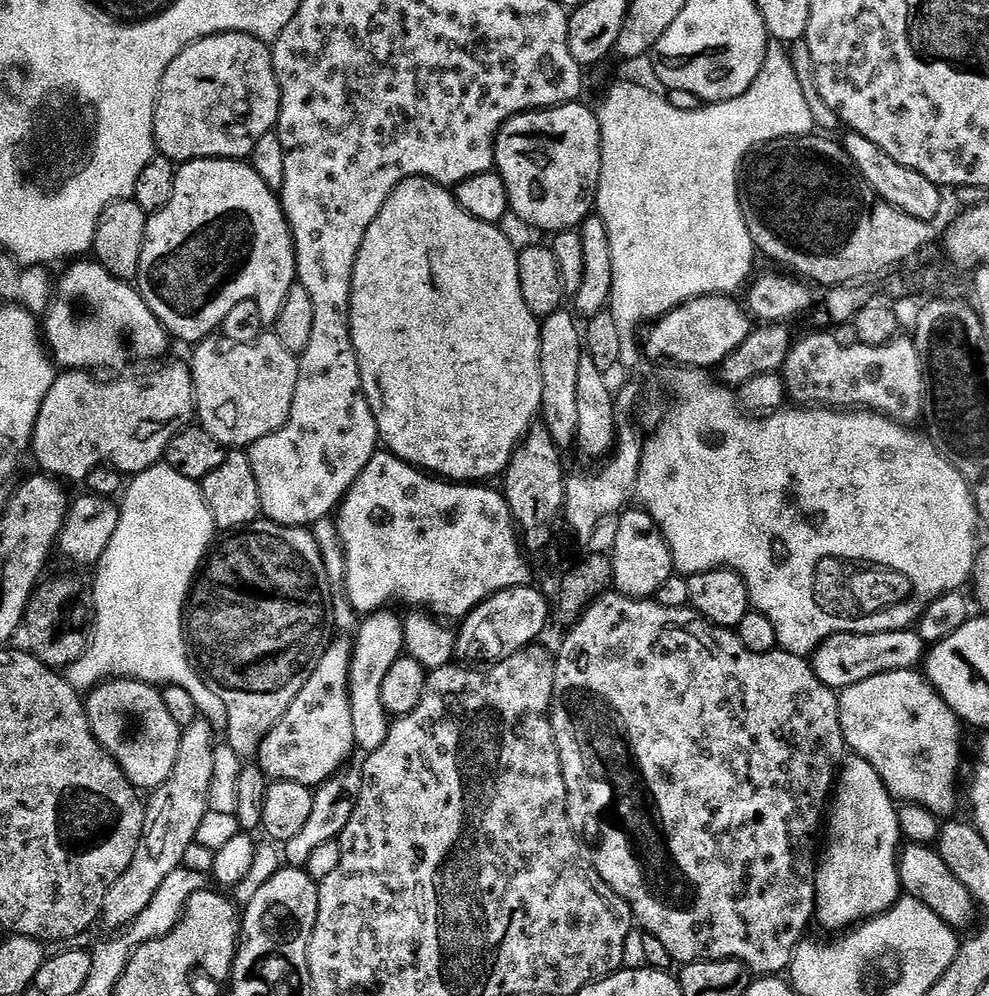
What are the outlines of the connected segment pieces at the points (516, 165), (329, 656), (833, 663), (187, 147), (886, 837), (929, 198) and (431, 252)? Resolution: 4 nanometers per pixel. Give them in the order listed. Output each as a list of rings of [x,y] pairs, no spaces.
[[[584,102],[519,112],[496,134],[495,171],[506,182],[508,207],[541,233],[579,229],[593,211],[600,181],[600,117]]]
[[[333,639],[321,652],[315,668],[308,673],[308,681],[298,690],[296,696],[287,701],[288,709],[272,725],[266,738],[260,744],[258,765],[269,781],[289,780],[309,786],[319,786],[335,775],[345,765],[348,755],[356,748],[354,722],[350,714],[348,694],[348,670],[352,661],[352,644],[349,641]]]
[[[916,630],[874,633],[869,636],[853,636],[850,633],[834,633],[821,640],[810,657],[812,669],[827,688],[843,690],[883,672],[912,670],[925,659],[926,644]]]
[[[220,32],[216,36],[205,36],[202,40],[183,48],[174,62],[164,71],[164,77],[158,90],[156,99],[156,109],[152,119],[152,129],[156,135],[156,147],[159,155],[173,162],[183,162],[185,160],[244,160],[251,157],[252,151],[258,146],[258,142],[263,136],[269,135],[275,129],[276,119],[280,117],[280,87],[276,71],[272,69],[272,49],[265,41],[256,36],[248,36],[244,32]]]
[[[855,754],[843,761],[834,781],[834,799],[826,820],[826,836],[827,832],[828,845],[825,848],[823,845],[816,869],[815,919],[824,924],[852,924],[855,920],[864,920],[867,916],[879,917],[887,912],[902,896],[897,868],[898,845],[902,840],[898,808],[878,770]]]
[[[851,130],[845,131],[843,134],[845,136],[844,140],[842,139],[842,147],[848,156],[848,161],[879,199],[910,214],[910,218],[935,221],[935,216],[940,212],[940,195],[942,195],[940,185],[930,182],[930,178],[894,162],[894,158],[890,158],[890,154],[886,154],[881,148],[874,146],[874,142],[870,142],[870,138],[862,138],[862,134]]]
[[[408,176],[393,192],[388,196],[388,200],[382,206],[382,210],[378,214],[378,218],[374,218],[374,222],[370,222],[370,226],[366,230],[366,234],[362,238],[362,246],[358,250],[358,258],[354,262],[354,270],[352,271],[352,289],[350,290],[350,298],[348,299],[348,329],[352,335],[352,345],[356,351],[358,358],[358,366],[360,367],[360,381],[364,387],[364,396],[368,399],[370,410],[376,419],[376,425],[380,431],[380,438],[383,447],[392,455],[397,456],[399,460],[404,460],[412,465],[413,468],[421,469],[437,478],[443,478],[449,482],[488,482],[491,476],[499,477],[508,469],[508,463],[512,461],[512,456],[516,452],[516,448],[520,445],[521,440],[537,423],[538,417],[542,412],[542,370],[540,369],[540,326],[541,321],[530,310],[530,306],[526,306],[526,298],[522,298],[522,282],[518,278],[518,249],[506,234],[500,232],[499,227],[495,224],[487,224],[478,218],[474,218],[470,214],[466,214],[466,210],[462,210],[462,206],[458,206],[455,195],[445,185],[436,184],[432,180],[427,180],[425,176]]]

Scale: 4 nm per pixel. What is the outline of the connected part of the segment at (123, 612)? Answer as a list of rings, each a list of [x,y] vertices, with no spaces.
[[[161,462],[152,468],[147,468],[144,472],[135,473],[131,477],[127,487],[123,489],[123,500],[124,505],[121,503],[118,508],[120,521],[114,530],[114,538],[110,538],[110,542],[106,546],[99,564],[95,565],[94,568],[94,572],[96,572],[96,585],[93,588],[91,585],[90,594],[92,590],[92,600],[96,603],[96,629],[90,632],[90,647],[84,655],[67,667],[66,679],[77,690],[90,690],[105,678],[142,680],[144,683],[153,686],[167,686],[169,684],[182,686],[182,690],[186,690],[186,694],[190,694],[190,698],[194,698],[197,713],[200,713],[212,725],[213,729],[223,729],[228,722],[228,711],[224,708],[222,698],[218,698],[218,694],[214,694],[214,690],[210,690],[204,685],[203,680],[200,679],[199,674],[194,670],[192,661],[188,659],[188,645],[184,642],[184,606],[188,599],[188,594],[192,590],[192,585],[202,567],[202,561],[213,547],[214,539],[212,540],[212,535],[217,535],[218,532],[214,518],[208,509],[208,504],[204,500],[201,485],[195,480],[178,474],[178,470],[174,470],[168,463]]]

